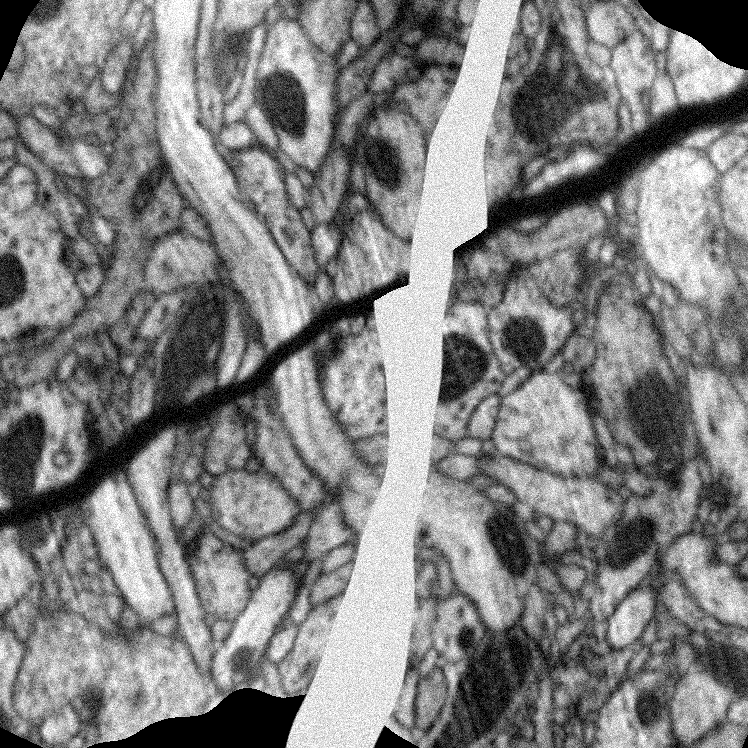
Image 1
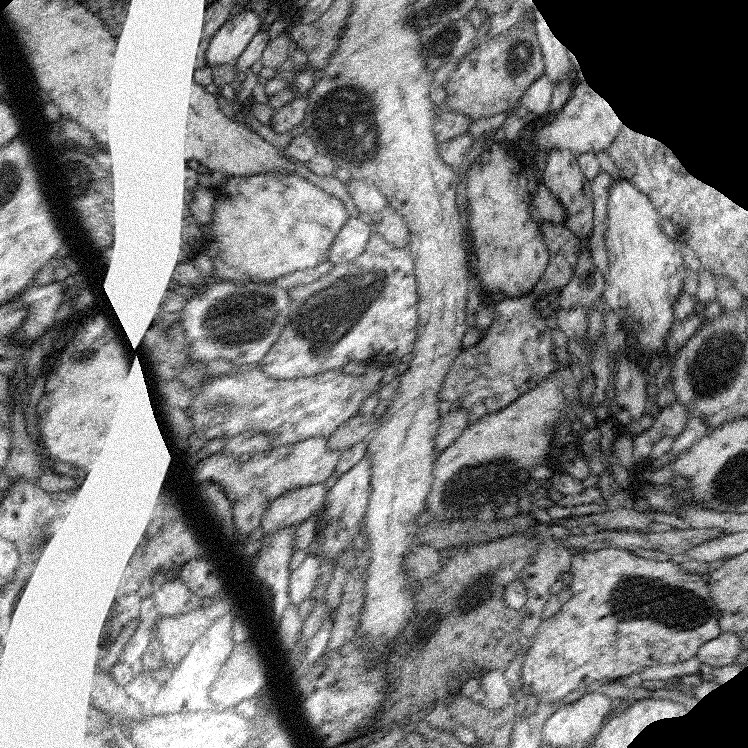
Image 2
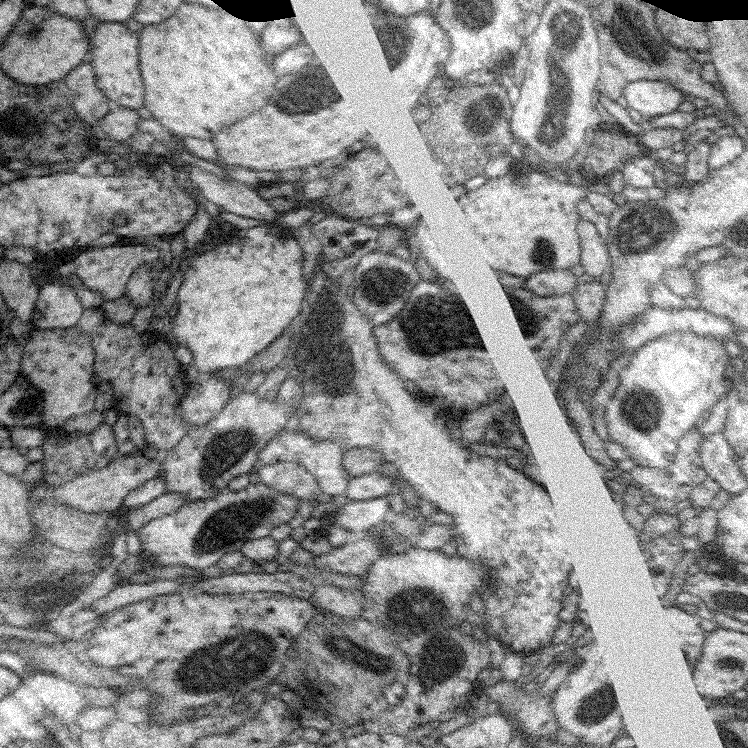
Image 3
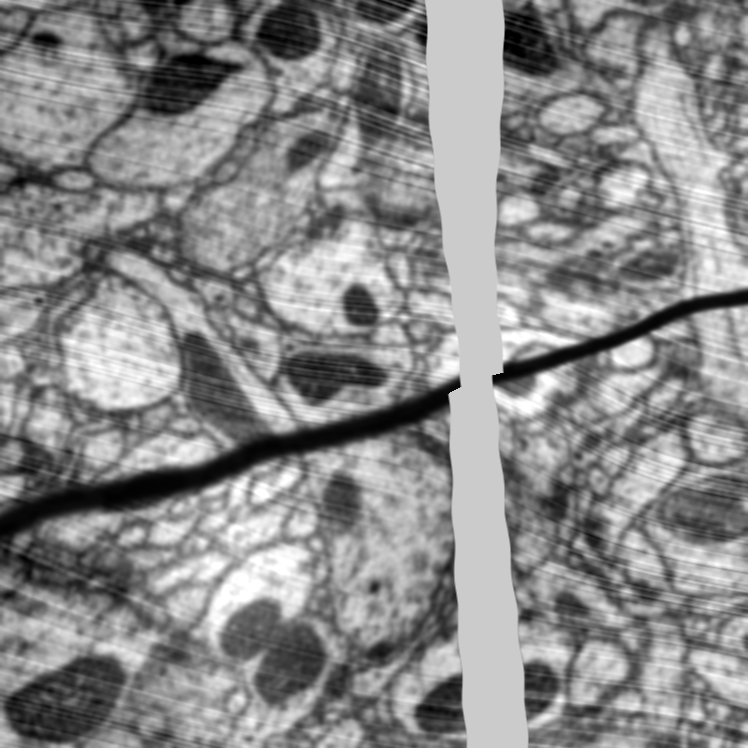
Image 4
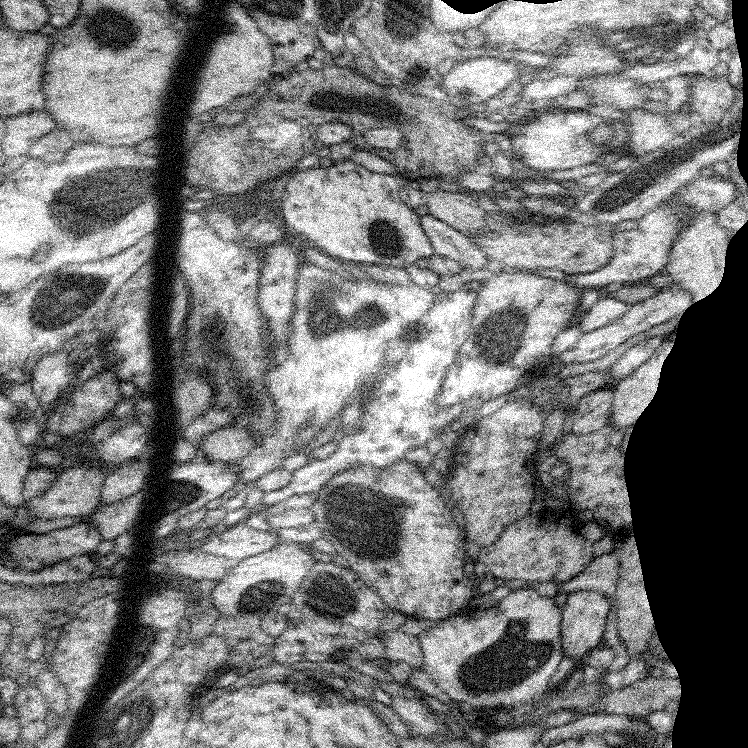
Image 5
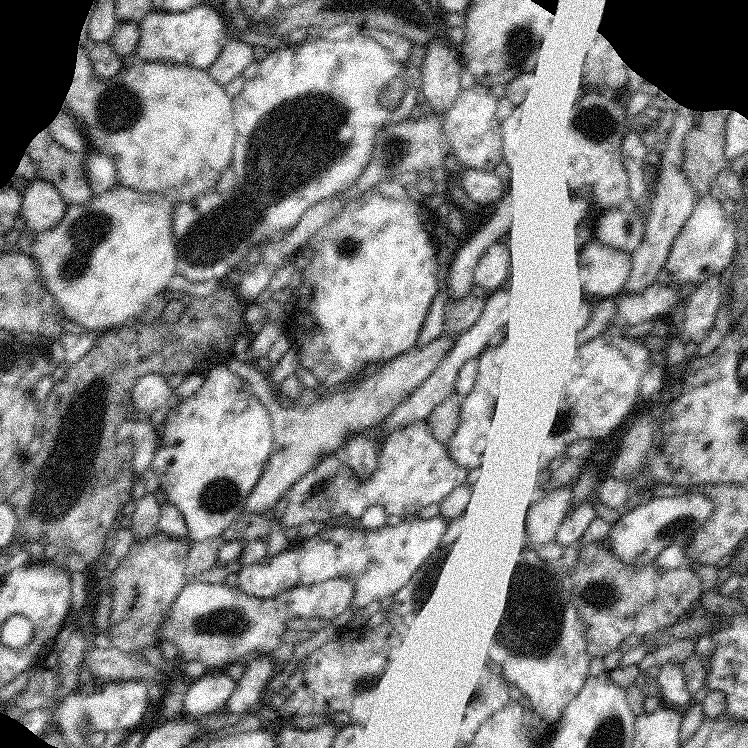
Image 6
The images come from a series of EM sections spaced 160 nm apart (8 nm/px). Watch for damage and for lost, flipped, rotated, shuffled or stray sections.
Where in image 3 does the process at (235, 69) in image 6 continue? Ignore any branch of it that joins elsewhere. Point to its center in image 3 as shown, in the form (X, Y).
(121, 124)

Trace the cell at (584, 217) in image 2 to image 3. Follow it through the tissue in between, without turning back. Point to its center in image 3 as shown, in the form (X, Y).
(745, 423)

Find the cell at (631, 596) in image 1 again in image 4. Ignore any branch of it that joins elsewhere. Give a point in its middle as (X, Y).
(570, 115)

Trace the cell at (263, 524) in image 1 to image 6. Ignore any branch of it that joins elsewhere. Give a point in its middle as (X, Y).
(215, 625)

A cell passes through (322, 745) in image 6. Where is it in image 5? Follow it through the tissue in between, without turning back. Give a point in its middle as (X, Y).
(593, 412)

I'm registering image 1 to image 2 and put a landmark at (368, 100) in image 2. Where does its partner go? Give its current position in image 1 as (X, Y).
(495, 572)

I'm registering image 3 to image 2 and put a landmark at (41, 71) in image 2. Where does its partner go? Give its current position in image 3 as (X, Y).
(541, 27)

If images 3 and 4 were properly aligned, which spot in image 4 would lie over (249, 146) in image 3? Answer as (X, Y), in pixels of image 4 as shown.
(105, 168)

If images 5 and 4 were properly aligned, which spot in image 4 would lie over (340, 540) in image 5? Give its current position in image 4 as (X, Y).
(329, 552)

